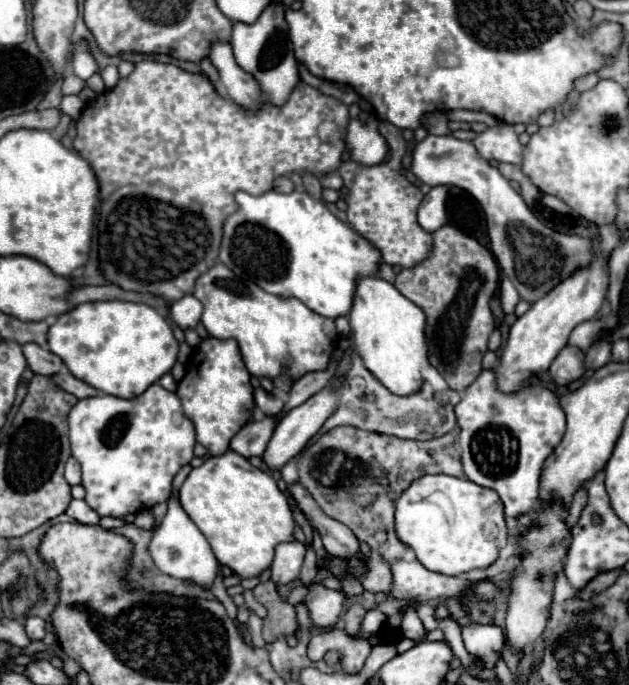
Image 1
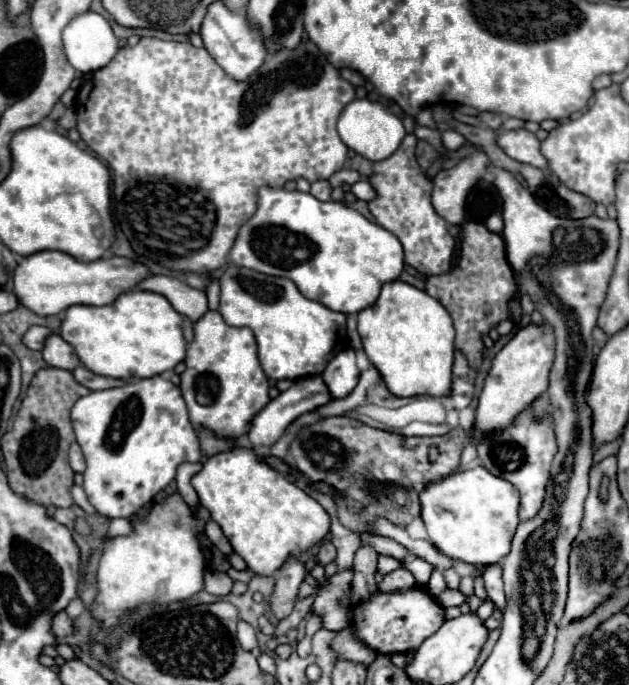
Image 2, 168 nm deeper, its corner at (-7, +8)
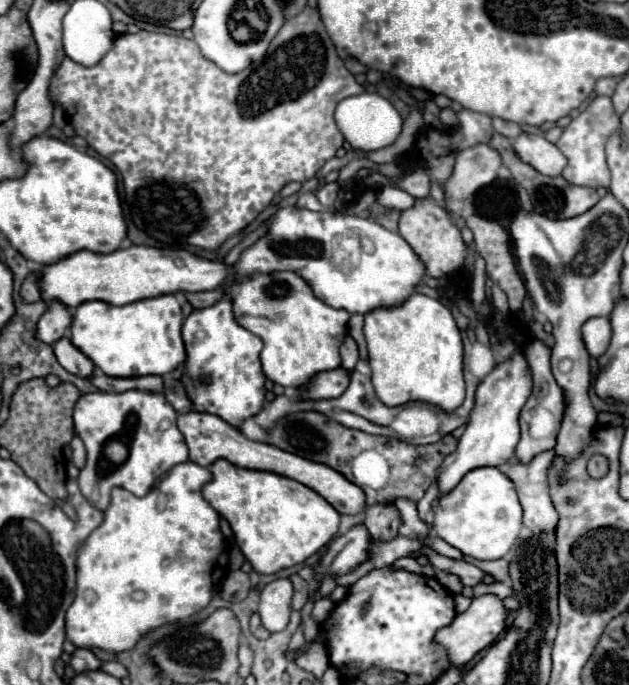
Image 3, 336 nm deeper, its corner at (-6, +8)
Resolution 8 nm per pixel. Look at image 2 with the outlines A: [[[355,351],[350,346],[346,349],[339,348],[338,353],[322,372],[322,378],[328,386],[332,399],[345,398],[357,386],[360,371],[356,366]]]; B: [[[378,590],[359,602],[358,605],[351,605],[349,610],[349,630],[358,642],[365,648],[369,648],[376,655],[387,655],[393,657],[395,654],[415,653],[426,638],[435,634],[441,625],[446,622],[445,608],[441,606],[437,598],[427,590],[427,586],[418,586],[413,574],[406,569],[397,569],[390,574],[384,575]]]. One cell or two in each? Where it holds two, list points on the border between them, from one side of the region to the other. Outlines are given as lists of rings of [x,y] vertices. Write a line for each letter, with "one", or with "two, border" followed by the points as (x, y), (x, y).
A: one
B: two, border (416, 585), (412, 588), (403, 588), (393, 592), (378, 590)

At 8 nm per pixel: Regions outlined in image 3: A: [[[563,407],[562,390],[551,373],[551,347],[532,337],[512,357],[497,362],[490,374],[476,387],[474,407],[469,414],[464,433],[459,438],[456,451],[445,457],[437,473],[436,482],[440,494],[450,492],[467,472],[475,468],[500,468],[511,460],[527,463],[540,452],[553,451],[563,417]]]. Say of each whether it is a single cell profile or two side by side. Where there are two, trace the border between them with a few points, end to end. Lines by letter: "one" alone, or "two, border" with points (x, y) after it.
A: two, border (522, 348), (531, 371), (532, 386), (518, 415), (520, 437), (514, 448), (515, 459)

